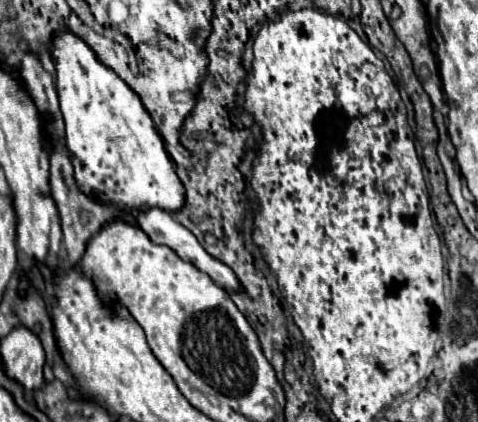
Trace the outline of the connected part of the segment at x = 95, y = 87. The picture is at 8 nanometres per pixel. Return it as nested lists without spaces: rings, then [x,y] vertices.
[[[55,32],[51,56],[55,62],[55,88],[59,94],[59,108],[65,122],[65,142],[75,166],[75,180],[79,188],[89,196],[91,190],[99,192],[103,202],[111,202],[115,206],[133,206],[133,208],[163,208],[167,212],[175,212],[183,206],[185,188],[175,174],[175,166],[165,150],[161,136],[155,130],[155,124],[147,110],[143,108],[139,96],[131,92],[131,88],[111,72],[105,64],[95,60],[95,52],[79,40],[79,36],[71,36],[71,32]]]

